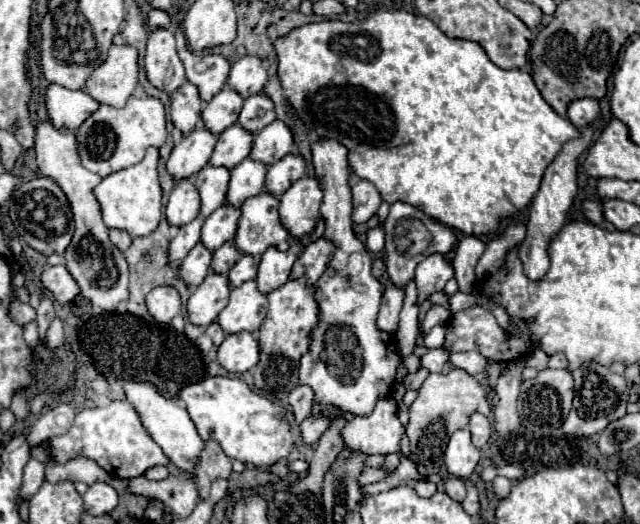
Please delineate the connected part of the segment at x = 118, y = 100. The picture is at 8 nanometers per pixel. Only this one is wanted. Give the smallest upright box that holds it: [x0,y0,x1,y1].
[85,46,137,108]

